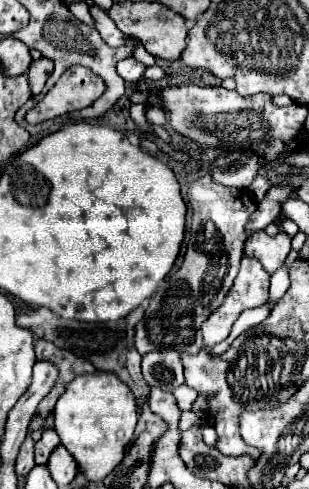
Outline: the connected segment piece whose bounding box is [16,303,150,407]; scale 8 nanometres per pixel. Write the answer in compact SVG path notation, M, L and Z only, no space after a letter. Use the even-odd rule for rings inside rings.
M142 303L140 307L136 307L136 311L132 311L132 315L128 315L126 319L118 319L116 323L80 323L80 321L60 319L60 315L56 315L54 311L40 307L38 311L32 311L30 315L20 315L16 325L28 327L38 337L54 343L56 347L72 351L78 357L84 357L96 369L110 371L110 373L118 375L132 389L132 393L136 395L136 403L140 407L144 403L144 397L150 393L150 387L146 385L146 381L142 379L142 373L140 373L140 359L142 357L134 347L134 327L142 319L144 309L146 309L146 303ZM124 351L126 351L126 357L124 357Z

